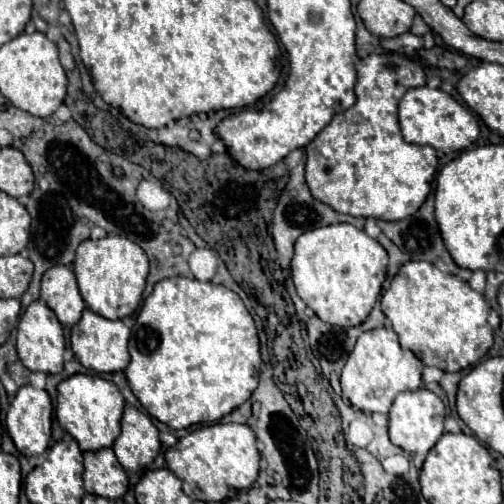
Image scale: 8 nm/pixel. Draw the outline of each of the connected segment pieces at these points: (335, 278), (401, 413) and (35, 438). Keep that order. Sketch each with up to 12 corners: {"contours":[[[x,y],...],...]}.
{"contours":[[[348,223],[296,241],[292,279],[326,323],[356,327],[388,253]],[[428,389],[400,393],[390,441],[426,455],[444,433],[446,409]],[[20,387],[6,427],[24,455],[52,437],[52,399]]]}

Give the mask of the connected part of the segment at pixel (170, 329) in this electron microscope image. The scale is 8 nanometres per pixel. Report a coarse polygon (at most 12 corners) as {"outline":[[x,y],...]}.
{"outline":[[156,283],[124,373],[172,429],[258,387],[256,323],[224,285]]}

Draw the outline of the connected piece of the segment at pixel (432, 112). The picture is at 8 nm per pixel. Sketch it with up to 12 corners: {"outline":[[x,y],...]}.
{"outline":[[426,85],[402,97],[404,139],[444,153],[480,135],[478,117]]}

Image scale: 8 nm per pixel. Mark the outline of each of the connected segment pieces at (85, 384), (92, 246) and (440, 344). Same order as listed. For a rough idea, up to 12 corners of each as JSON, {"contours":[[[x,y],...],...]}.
{"contours":[[[96,375],[58,385],[56,417],[82,451],[112,447],[124,397]],[[122,235],[82,241],[72,269],[90,311],[140,307],[150,265]],[[408,261],[382,311],[424,365],[448,373],[494,343],[488,303]]]}

